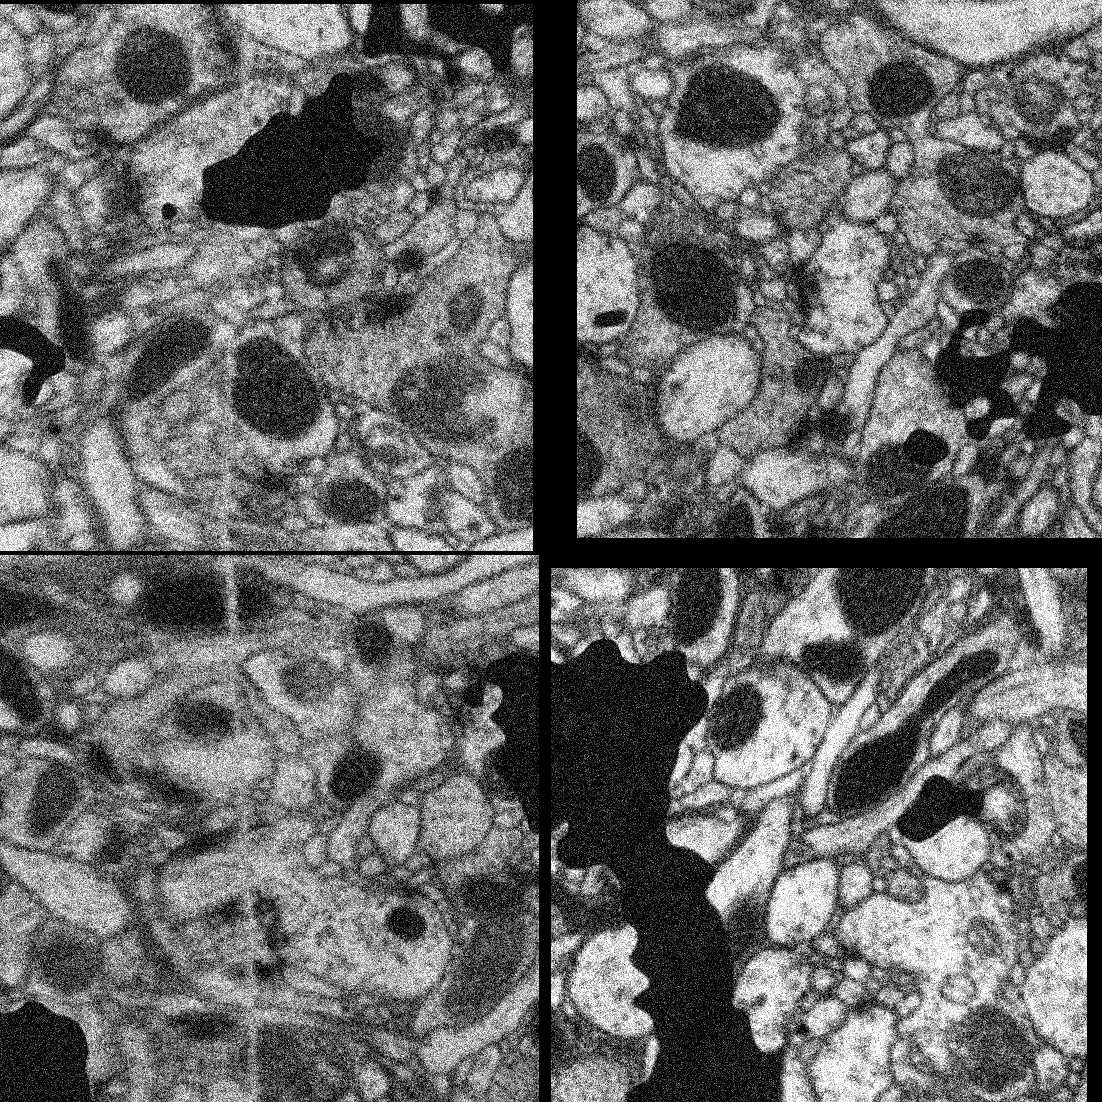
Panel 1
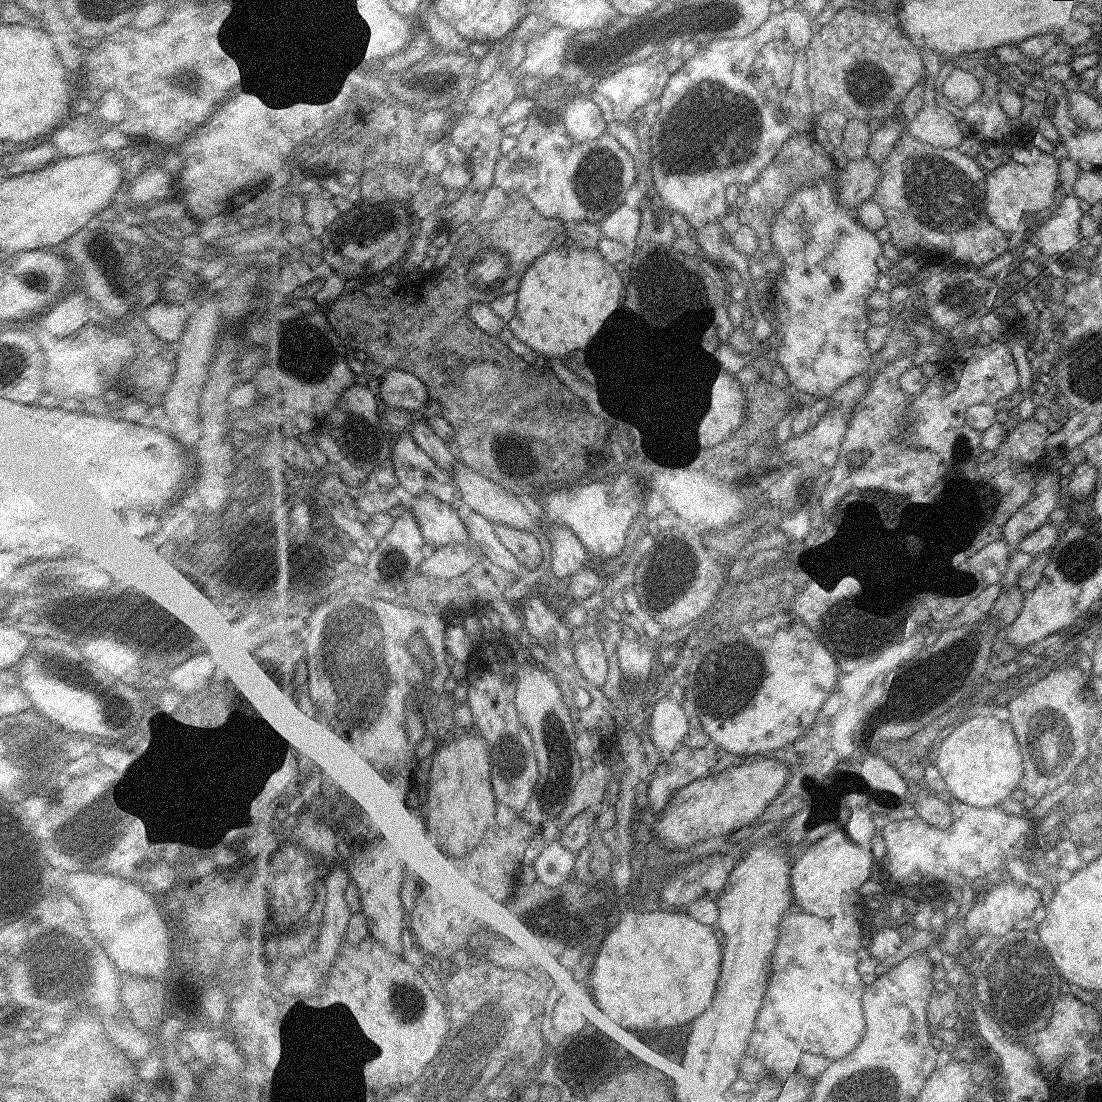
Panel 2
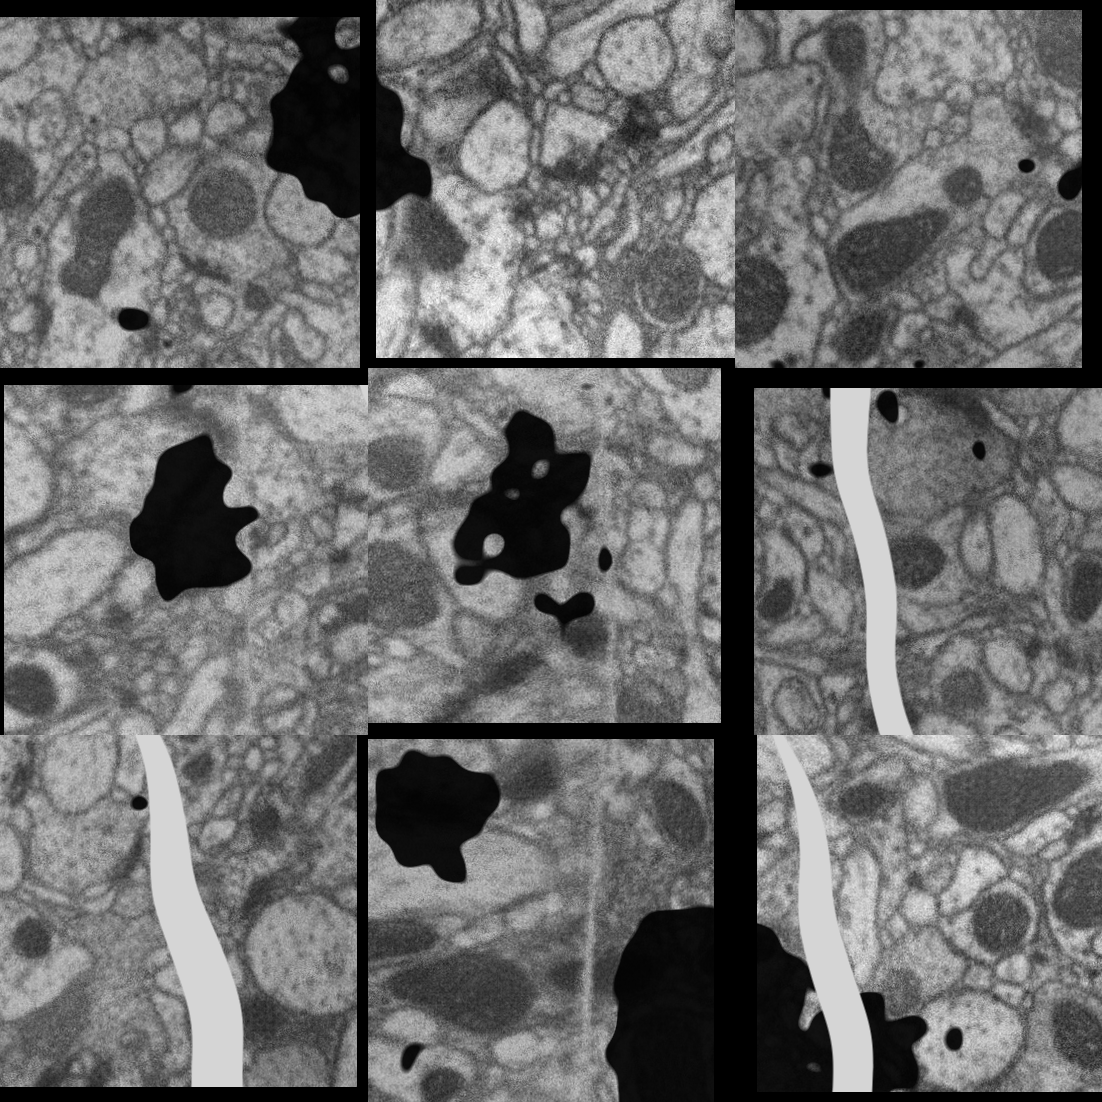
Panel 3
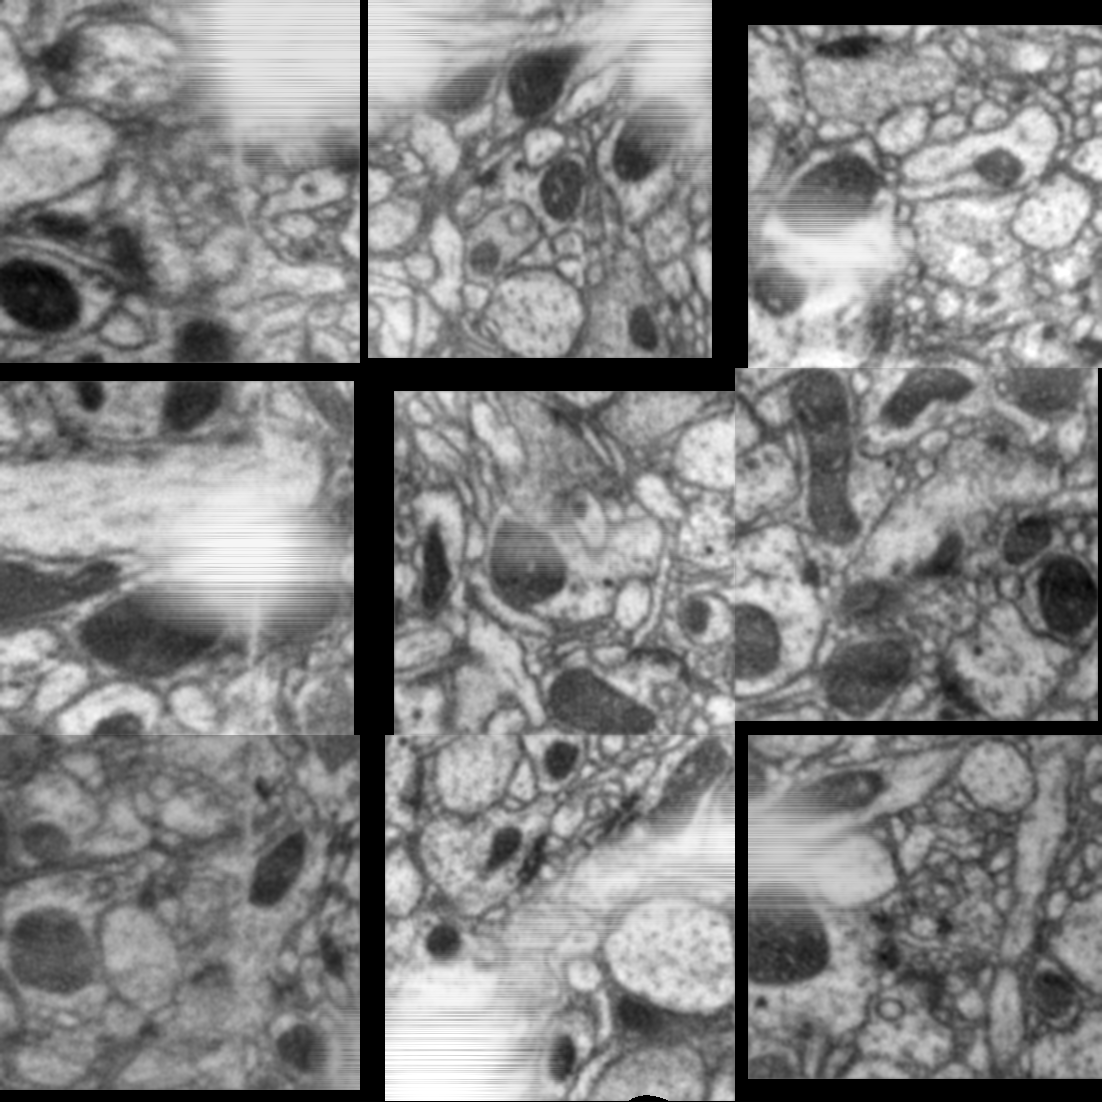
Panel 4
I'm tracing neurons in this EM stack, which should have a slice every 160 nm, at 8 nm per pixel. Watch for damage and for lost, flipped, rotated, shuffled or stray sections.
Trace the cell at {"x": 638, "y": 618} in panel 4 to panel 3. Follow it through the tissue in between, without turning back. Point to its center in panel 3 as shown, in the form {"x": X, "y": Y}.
{"x": 1018, "y": 532}

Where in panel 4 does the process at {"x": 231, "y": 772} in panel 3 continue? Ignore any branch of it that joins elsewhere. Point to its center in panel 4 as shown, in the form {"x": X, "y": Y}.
{"x": 574, "y": 811}

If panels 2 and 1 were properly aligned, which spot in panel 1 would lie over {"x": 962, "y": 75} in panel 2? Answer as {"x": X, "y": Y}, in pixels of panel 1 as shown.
{"x": 1011, "y": 77}

